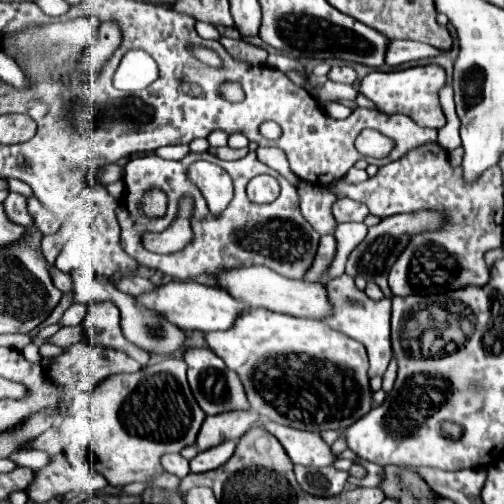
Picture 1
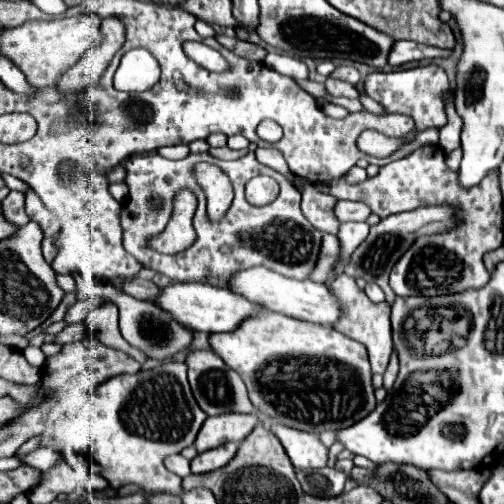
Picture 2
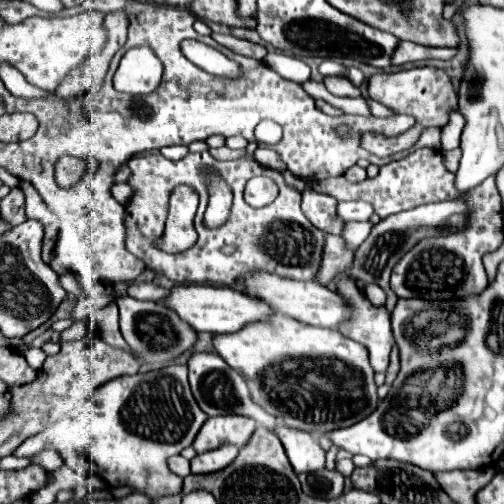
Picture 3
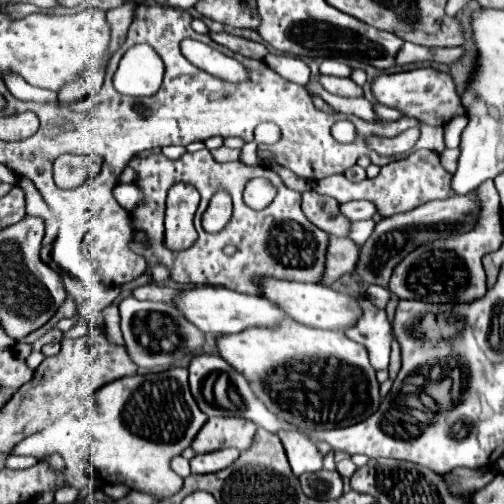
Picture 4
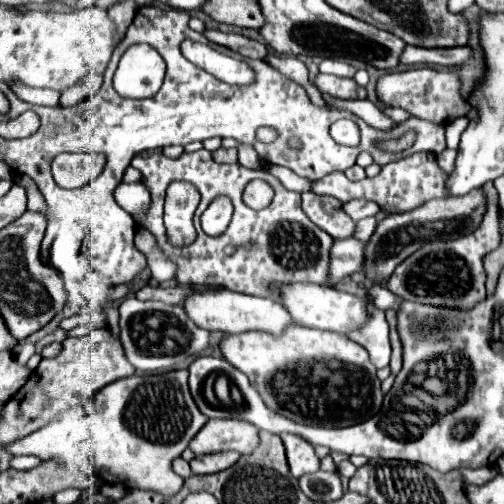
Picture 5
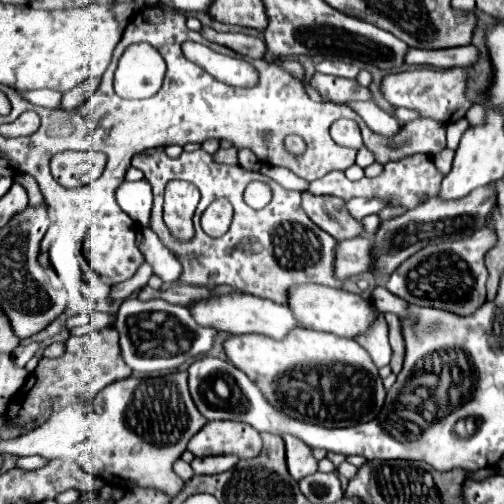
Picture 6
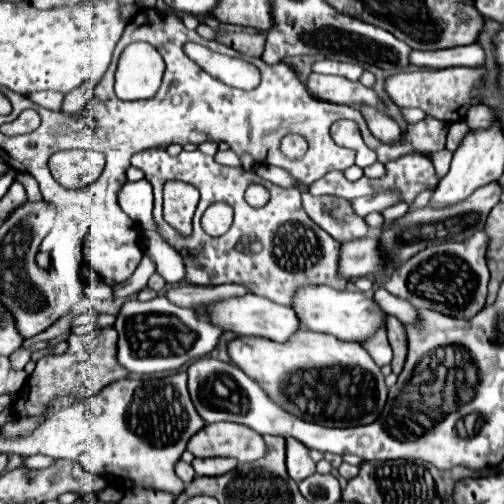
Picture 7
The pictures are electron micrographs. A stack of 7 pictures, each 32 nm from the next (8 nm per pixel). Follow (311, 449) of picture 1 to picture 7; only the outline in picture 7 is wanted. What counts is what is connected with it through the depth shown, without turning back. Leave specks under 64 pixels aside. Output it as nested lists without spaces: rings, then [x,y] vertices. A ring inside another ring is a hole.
[[[292,436],[286,438],[286,466],[288,466],[288,474],[296,482],[316,472],[316,462],[310,458],[308,448]]]

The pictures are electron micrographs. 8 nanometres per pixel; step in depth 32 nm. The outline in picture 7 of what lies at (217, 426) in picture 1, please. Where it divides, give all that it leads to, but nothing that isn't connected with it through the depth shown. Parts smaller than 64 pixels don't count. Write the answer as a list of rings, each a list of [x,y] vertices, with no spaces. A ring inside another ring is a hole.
[[[214,422],[206,424],[190,438],[188,450],[196,458],[232,456],[238,462],[244,462],[264,456],[264,440],[258,432],[252,432],[252,428],[244,424]]]

